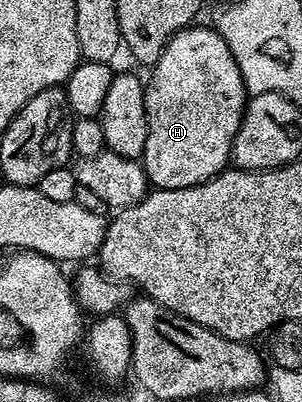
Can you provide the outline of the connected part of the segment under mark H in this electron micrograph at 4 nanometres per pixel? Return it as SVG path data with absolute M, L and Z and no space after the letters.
M194 24L192 26L184 26L178 34L171 36L167 48L163 48L163 56L159 56L159 60L151 68L150 74L153 75L147 78L145 87L145 107L147 108L149 131L147 132L147 144L145 145L145 153L143 155L145 175L149 177L150 187L159 190L174 190L175 188L191 188L192 186L211 181L215 175L221 173L222 170L230 165L233 156L233 141L241 127L247 101L245 78L239 72L239 64L231 52L227 40L223 40L223 36L212 25L200 26L200 24Z

